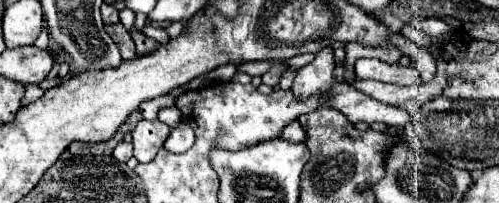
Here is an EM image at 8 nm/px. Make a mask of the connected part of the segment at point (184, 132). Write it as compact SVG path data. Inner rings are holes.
M180 122L176 128L170 130L170 136L166 138L166 148L174 154L182 154L186 152L190 146L194 144L194 130L186 124L186 122Z

